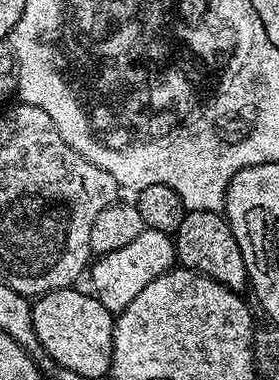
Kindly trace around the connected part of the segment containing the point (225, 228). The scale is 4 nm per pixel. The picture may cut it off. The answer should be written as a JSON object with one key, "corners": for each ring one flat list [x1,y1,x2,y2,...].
{"corners":[[187,211,183,216,181,225,174,231,173,238,175,241,175,257,180,267,188,267,191,271,201,273,205,277,209,277,213,281,217,281,221,285,225,285,230,291,238,291,240,293,246,292,249,287,249,280,247,277,247,270,245,269,245,257,241,257,241,245,237,245,237,237,233,237,233,229,228,225,226,218,218,211]]}

